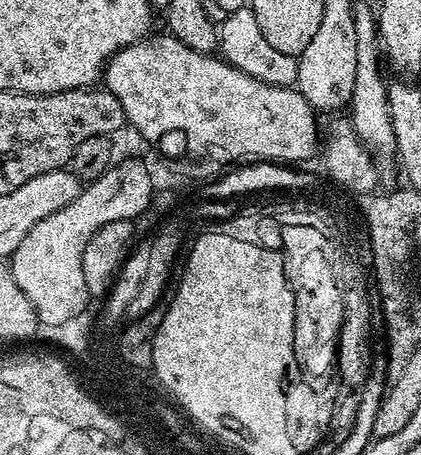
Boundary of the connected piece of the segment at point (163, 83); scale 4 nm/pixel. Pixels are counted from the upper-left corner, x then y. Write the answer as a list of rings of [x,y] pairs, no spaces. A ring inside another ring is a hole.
[[[168,32],[156,34],[157,33],[154,33],[152,36],[146,36],[142,38],[140,42],[136,42],[120,50],[115,57],[109,59],[109,61],[105,63],[105,69],[103,71],[104,89],[111,91],[115,96],[115,100],[119,100],[119,104],[123,104],[123,112],[125,113],[128,125],[130,127],[134,126],[147,141],[157,142],[164,134],[176,136],[180,130],[185,130],[185,134],[189,134],[189,138],[193,138],[193,146],[197,146],[198,152],[201,150],[209,150],[209,154],[217,154],[217,158],[261,158],[261,154],[265,154],[265,158],[273,158],[274,160],[279,160],[286,164],[301,164],[297,162],[307,161],[316,150],[318,153],[318,115],[298,89],[291,86],[272,86],[263,80],[255,80],[255,76],[247,76],[247,72],[239,72],[239,68],[235,68],[231,63],[226,62],[225,59],[220,56],[195,52],[195,48],[187,48],[187,44],[183,44],[178,38],[174,38],[173,35]]]

